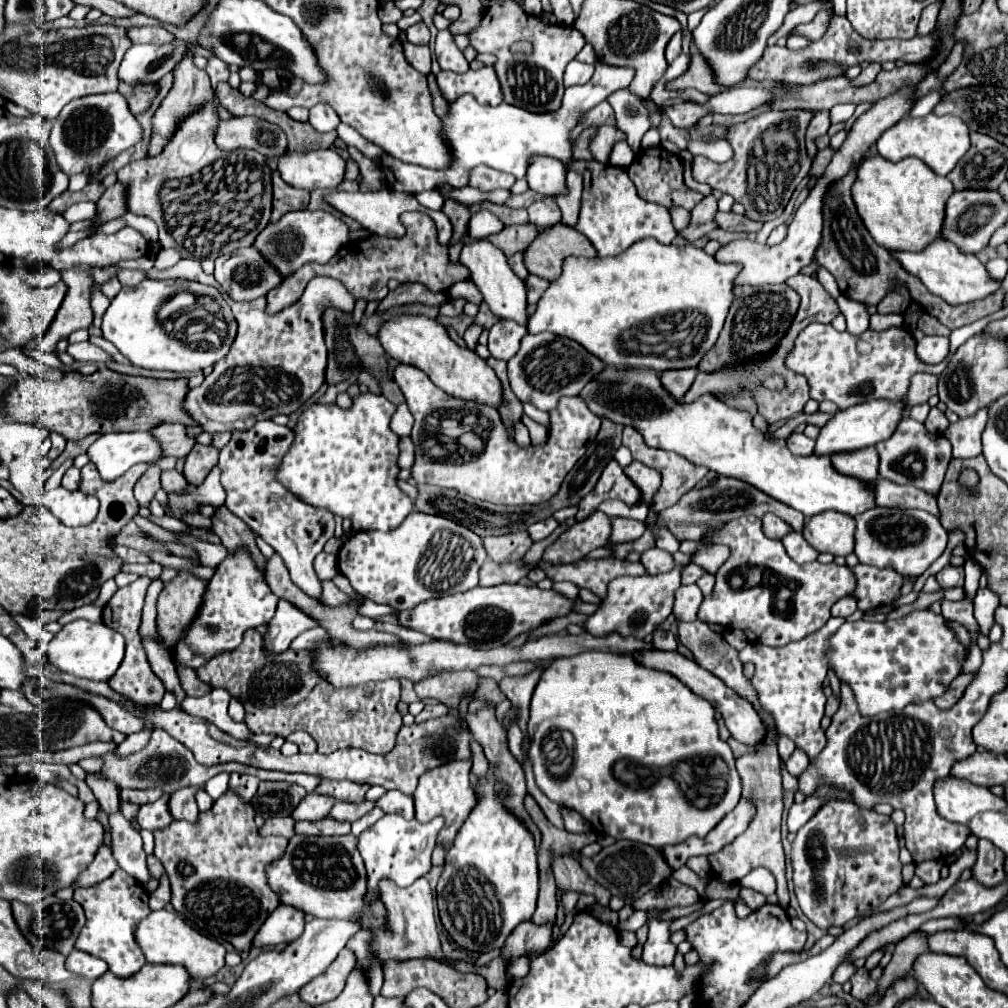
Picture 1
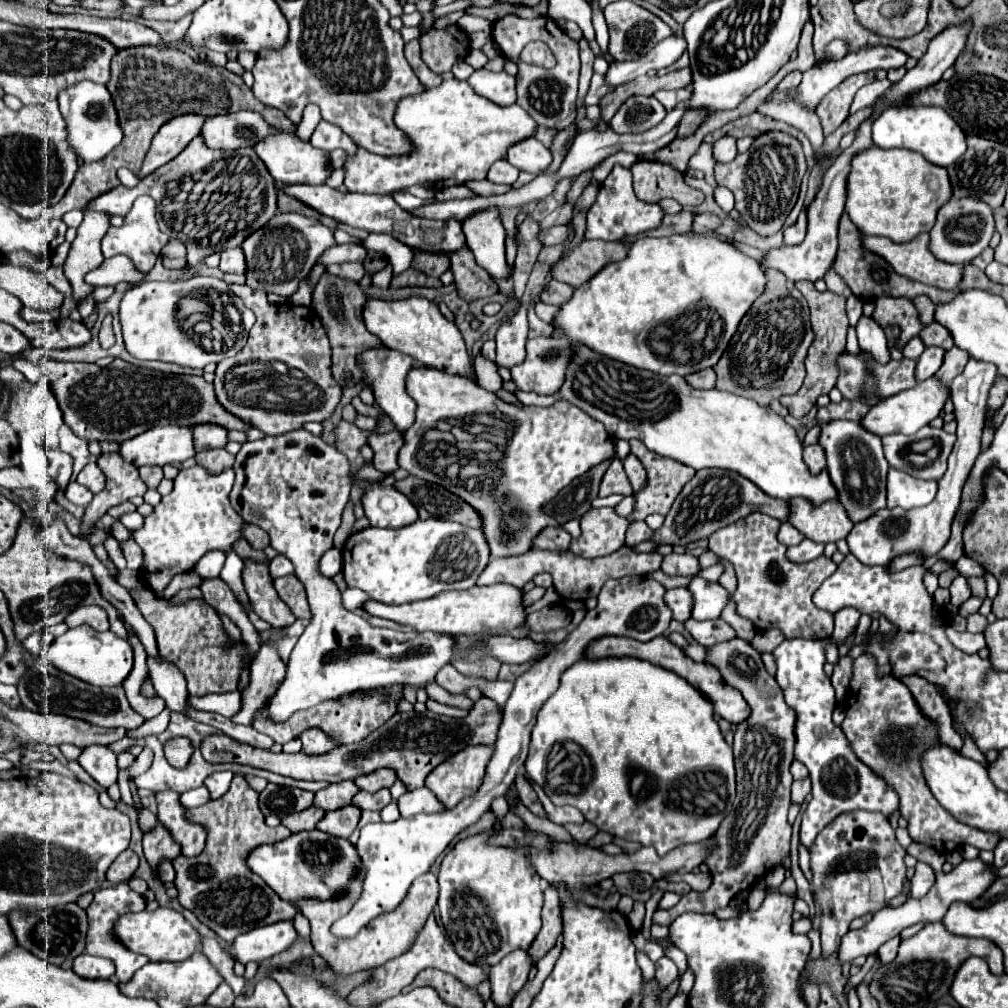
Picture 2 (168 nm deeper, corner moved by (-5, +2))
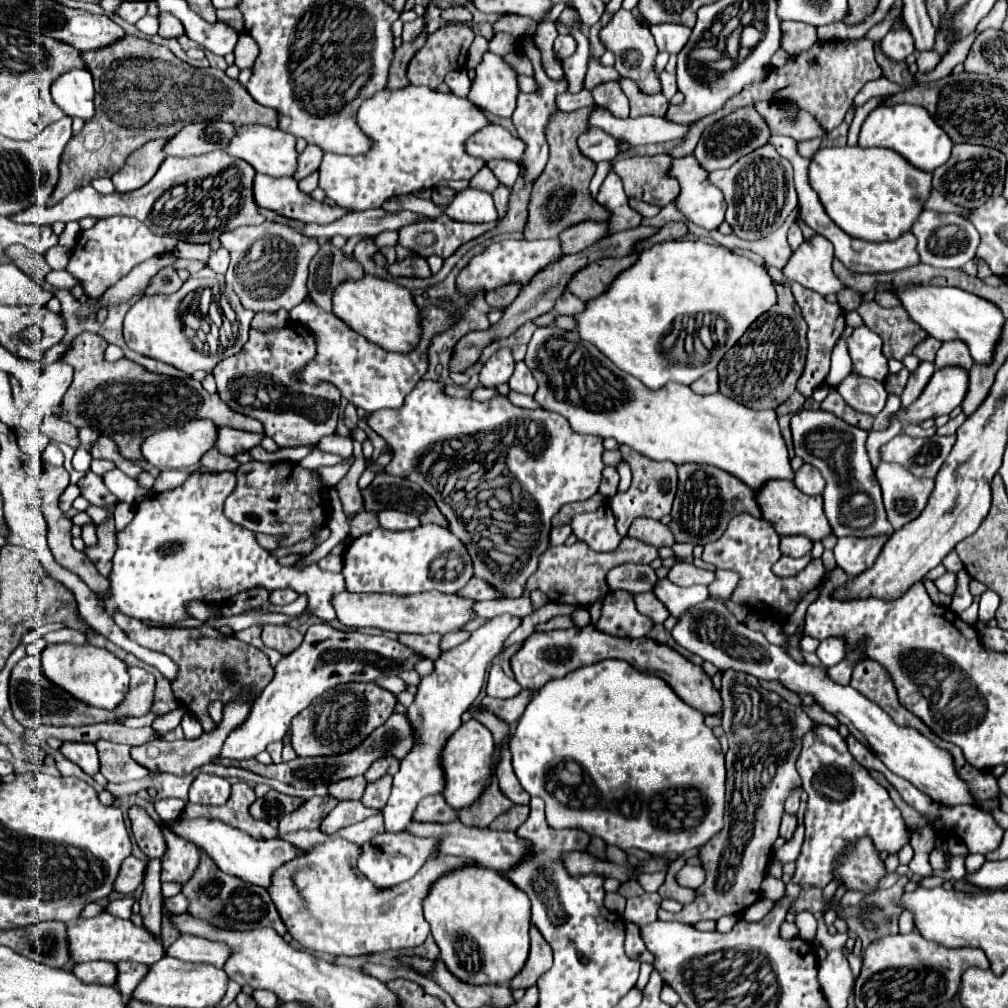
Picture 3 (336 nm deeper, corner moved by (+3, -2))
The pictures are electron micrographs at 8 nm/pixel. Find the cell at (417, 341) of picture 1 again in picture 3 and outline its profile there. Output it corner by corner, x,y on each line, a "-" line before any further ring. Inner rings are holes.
372,274
360,280
340,282
332,292
332,314
370,342
394,352
410,352
410,348
418,344
418,332
422,332
418,324
418,306
410,290

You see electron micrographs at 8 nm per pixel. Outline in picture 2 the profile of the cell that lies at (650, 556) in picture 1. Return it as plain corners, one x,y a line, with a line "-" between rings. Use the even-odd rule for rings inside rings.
670,552
668,556
664,556
662,560
662,572
670,574
670,576
686,576
686,574
698,574
698,558
690,556
690,554
676,554

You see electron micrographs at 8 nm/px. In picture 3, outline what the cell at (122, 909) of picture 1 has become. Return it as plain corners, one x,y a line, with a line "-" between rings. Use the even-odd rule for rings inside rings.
122,962
118,964
118,988
124,998
130,998
136,986
142,982
142,978
148,974
148,966
134,964
134,962

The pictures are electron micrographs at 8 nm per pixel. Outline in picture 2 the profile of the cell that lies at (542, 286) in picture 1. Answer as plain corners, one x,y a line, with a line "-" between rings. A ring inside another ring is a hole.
550,280
550,284
546,286
546,290
542,292
542,296
540,296
540,302
544,302
544,304
562,304
562,302
566,302
568,300
568,296
570,296
570,292
572,292
574,288
570,288
568,284
564,284
564,282
558,282
558,280

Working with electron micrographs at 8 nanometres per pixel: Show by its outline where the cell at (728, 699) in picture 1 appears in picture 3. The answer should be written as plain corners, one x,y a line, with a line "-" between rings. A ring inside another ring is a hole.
588,624
584,628
574,626
574,628
568,628
568,630
534,632
532,636
528,636
522,642
522,648
510,658
510,666
512,666
516,682
522,688
540,690
550,680
562,678
562,676
578,670
580,666
590,666
590,664
596,664
596,662
606,660
606,658
626,660
636,670
648,672
648,674
654,674
654,676
666,680
666,684
686,704
690,704
692,708
700,710
702,714
718,714
718,712
722,712
720,692
712,686
712,680
702,670
702,666
692,664
682,654
678,654
674,648
670,648
666,644
658,644
652,638
636,638
636,640
616,638
616,636
606,634
606,632
600,632
592,624

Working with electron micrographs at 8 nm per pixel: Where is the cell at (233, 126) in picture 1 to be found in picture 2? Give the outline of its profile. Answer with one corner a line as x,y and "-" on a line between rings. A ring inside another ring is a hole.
250,110
210,116
202,126
202,136
206,140
206,146
220,150
246,148
274,134
276,130
258,112

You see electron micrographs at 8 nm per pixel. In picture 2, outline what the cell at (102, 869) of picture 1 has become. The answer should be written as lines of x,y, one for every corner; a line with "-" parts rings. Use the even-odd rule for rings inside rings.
124,850
108,868
106,872
106,880
110,884
118,884
118,882
126,882
138,868
138,856
132,850

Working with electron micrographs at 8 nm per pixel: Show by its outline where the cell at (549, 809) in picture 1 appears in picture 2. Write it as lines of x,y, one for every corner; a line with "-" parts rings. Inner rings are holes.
584,822
584,824
564,824
564,828
580,844
586,844
598,832
598,828
594,828
594,824
590,824
590,822

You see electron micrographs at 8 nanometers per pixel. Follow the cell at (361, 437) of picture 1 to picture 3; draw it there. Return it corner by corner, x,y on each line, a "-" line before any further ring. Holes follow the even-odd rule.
378,512
378,520
380,526
388,530
414,530
420,526
420,520
416,516
404,512

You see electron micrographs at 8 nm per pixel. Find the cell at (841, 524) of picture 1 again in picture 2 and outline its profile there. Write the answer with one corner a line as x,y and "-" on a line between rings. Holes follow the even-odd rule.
790,500
790,506
794,508
790,524
794,524
808,540
820,544
844,540
854,526
846,508
838,500
828,500
818,508
814,508
808,500

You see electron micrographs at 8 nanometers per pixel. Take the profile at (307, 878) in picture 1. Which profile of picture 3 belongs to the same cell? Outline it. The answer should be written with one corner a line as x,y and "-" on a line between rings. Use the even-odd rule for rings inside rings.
176,818
172,822
160,822
164,828
170,828
176,836
190,840
192,844
196,844
196,848
200,848
204,854
208,854
214,864
230,874
230,876
238,876
248,884
256,884
256,886
270,886
270,876
274,872
274,868
280,868
280,864
284,864
286,860
292,860
294,856
298,856
298,852
302,852
300,848
272,838
272,840
256,840
252,836
246,836
246,832
232,828
228,824
224,824
222,820
208,820
208,818
194,818
194,820
184,820
184,818

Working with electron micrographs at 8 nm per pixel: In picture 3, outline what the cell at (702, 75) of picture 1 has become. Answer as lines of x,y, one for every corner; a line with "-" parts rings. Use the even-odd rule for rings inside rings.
594,106
590,108
580,108
576,112
560,112
556,110
550,120
548,120
548,126
546,126
546,142
548,142
548,148
550,148
550,158
548,158
548,164
542,172
542,176
534,182
532,186
532,194
530,194
530,202
528,202
528,220
526,220
526,226
524,226
524,240
536,240
536,238
558,238
562,230
574,226
574,224
580,224
584,220
610,220
610,212
606,208
602,208
592,196
590,196
590,190
588,190
588,184
596,172
596,164
580,152
578,144
576,144
576,138
588,130
586,126
586,116
590,116
590,112
594,110

